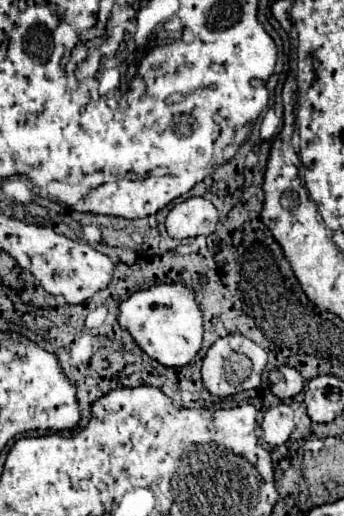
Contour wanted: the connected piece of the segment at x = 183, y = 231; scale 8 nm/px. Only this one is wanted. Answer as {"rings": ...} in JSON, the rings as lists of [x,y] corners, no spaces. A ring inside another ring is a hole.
{"rings":[[[190,197],[176,203],[166,218],[168,235],[174,239],[188,239],[198,235],[210,235],[216,229],[218,212],[204,197]]]}

